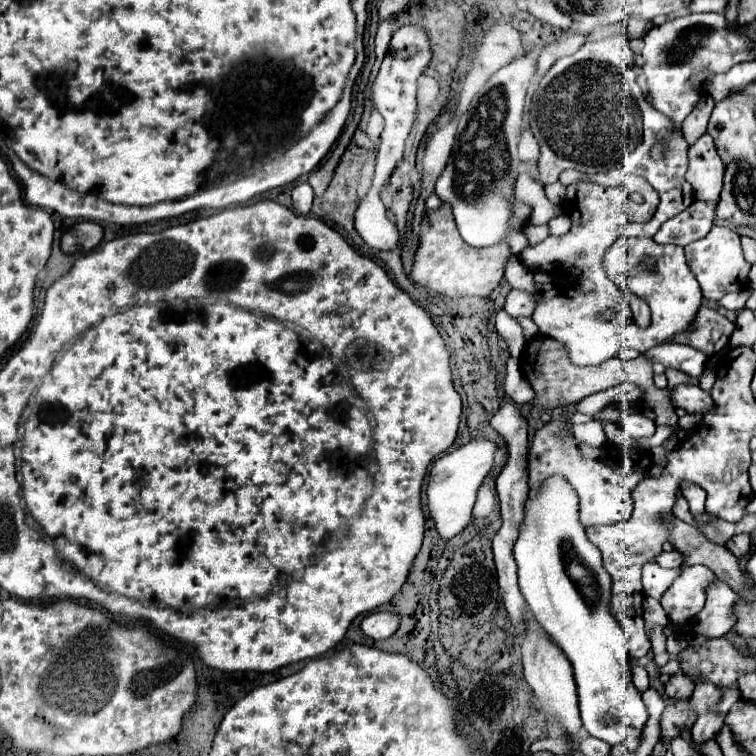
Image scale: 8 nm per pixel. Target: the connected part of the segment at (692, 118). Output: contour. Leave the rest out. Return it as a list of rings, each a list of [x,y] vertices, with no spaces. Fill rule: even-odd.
[[[709,95],[704,96],[684,120],[682,131],[689,146],[707,131],[707,125],[714,106],[715,103],[712,98]]]

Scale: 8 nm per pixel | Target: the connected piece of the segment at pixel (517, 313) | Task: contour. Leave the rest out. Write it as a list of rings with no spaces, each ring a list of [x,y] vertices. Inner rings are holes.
[[[511,290],[503,310],[511,316],[511,318],[523,318],[523,316],[531,316],[535,310],[535,296],[537,294],[529,294],[529,292],[521,292],[521,290]]]

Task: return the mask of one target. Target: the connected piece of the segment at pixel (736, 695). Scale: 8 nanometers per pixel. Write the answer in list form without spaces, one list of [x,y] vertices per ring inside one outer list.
[[[729,686],[729,688],[721,688],[723,690],[723,698],[721,698],[721,702],[719,702],[719,712],[723,712],[723,714],[727,714],[729,710],[731,710],[731,706],[737,702],[737,700],[741,700],[741,692],[739,692],[739,688],[737,686]]]

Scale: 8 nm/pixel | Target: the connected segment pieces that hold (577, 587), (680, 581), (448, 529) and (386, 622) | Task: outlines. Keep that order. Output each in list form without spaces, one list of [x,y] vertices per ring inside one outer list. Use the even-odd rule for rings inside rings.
[[[553,476],[545,480],[537,496],[527,498],[523,526],[515,542],[515,560],[519,566],[519,588],[521,588],[521,594],[525,596],[529,610],[573,664],[583,728],[591,736],[601,738],[611,746],[625,744],[629,752],[635,752],[641,742],[641,734],[649,718],[649,712],[641,700],[641,692],[635,688],[631,680],[627,638],[609,610],[611,578],[601,566],[601,552],[587,540],[585,528],[579,524],[579,498],[563,476]],[[569,562],[579,562],[585,570],[591,572],[593,580],[589,584],[581,584],[581,580],[573,580],[567,572]]]
[[[703,565],[683,569],[661,598],[661,606],[667,616],[681,628],[689,628],[691,620],[703,610],[707,588],[713,580],[715,574]]]
[[[485,438],[471,440],[469,444],[463,444],[457,450],[447,452],[433,464],[431,474],[429,474],[427,498],[429,498],[431,516],[435,520],[435,526],[441,538],[449,540],[457,536],[471,522],[477,490],[493,466],[495,450],[497,450],[497,444],[493,440],[485,440]]]
[[[373,612],[361,622],[365,636],[373,640],[385,640],[399,628],[399,616],[393,612]]]

